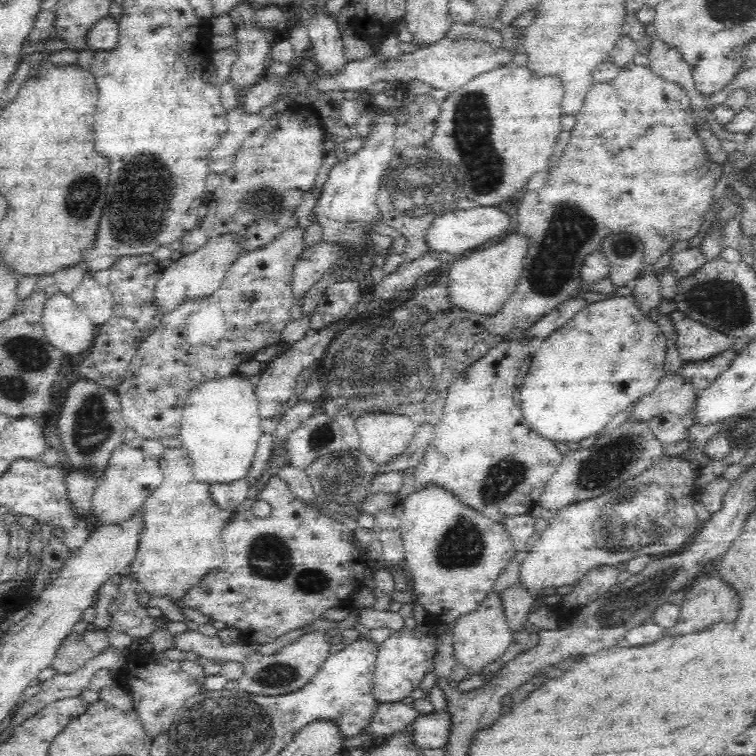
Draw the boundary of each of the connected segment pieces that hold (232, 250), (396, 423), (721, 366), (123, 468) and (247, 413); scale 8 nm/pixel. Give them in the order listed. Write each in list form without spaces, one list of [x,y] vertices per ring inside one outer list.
[[[226,236],[225,239],[210,239],[206,246],[172,261],[156,277],[151,300],[153,310],[159,315],[166,315],[187,300],[212,294],[219,287],[225,268],[242,253]]]
[[[379,411],[358,419],[357,432],[360,451],[368,455],[376,466],[382,466],[406,450],[416,428],[406,416]]]
[[[735,348],[726,349],[706,361],[684,365],[679,372],[689,378],[690,381],[694,381],[694,385],[700,390],[704,390],[712,386],[720,374],[730,368],[737,353]]]
[[[120,444],[109,458],[108,468],[96,486],[92,498],[92,520],[97,528],[118,524],[126,520],[136,508],[144,505],[146,498],[163,481],[159,458],[152,458],[143,449]]]
[[[230,376],[220,380],[209,380],[196,388],[183,408],[181,421],[181,438],[184,449],[192,459],[193,475],[198,482],[214,484],[234,484],[245,478],[254,460],[261,436],[261,418],[259,403],[255,396],[255,386],[248,377]]]

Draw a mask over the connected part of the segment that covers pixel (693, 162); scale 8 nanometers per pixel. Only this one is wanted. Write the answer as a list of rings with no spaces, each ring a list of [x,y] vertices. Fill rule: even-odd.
[[[632,63],[623,66],[618,76],[614,77],[610,84],[598,84],[595,82],[588,89],[578,114],[575,114],[575,124],[570,131],[570,140],[568,140],[565,151],[557,160],[556,166],[551,168],[552,172],[549,174],[547,182],[538,190],[524,192],[516,200],[518,212],[513,232],[527,241],[527,251],[523,258],[523,271],[514,292],[505,300],[500,312],[488,317],[486,330],[492,336],[500,336],[507,339],[508,336],[516,336],[517,333],[529,329],[538,320],[542,320],[544,316],[554,312],[562,302],[566,302],[570,296],[574,296],[580,290],[580,272],[582,266],[586,264],[586,258],[596,254],[596,252],[602,253],[603,239],[608,238],[610,235],[630,233],[640,237],[640,240],[644,243],[644,260],[647,267],[658,262],[658,258],[662,254],[666,254],[668,249],[672,248],[674,244],[693,241],[709,222],[711,215],[709,212],[711,210],[710,206],[714,204],[714,186],[723,173],[722,166],[709,159],[704,140],[696,133],[696,126],[689,96],[676,83],[658,76],[649,66]]]

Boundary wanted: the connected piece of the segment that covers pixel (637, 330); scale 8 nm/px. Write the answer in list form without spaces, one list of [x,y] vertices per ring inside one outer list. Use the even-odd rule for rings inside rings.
[[[634,292],[625,296],[604,299],[603,301],[590,304],[586,303],[585,307],[574,314],[570,322],[566,323],[566,326],[559,328],[554,334],[550,335],[548,340],[539,343],[538,350],[533,354],[529,372],[526,374],[524,384],[521,385],[522,387],[516,395],[517,404],[519,405],[522,418],[527,428],[530,428],[534,435],[538,435],[542,439],[551,441],[552,443],[580,443],[581,440],[583,441],[586,438],[590,439],[591,436],[599,434],[619,412],[626,410],[632,404],[636,404],[642,396],[646,396],[647,393],[654,390],[654,386],[658,384],[658,380],[665,375],[663,370],[665,352],[670,343],[670,340],[662,334],[662,331],[660,331],[656,324],[640,314]]]

